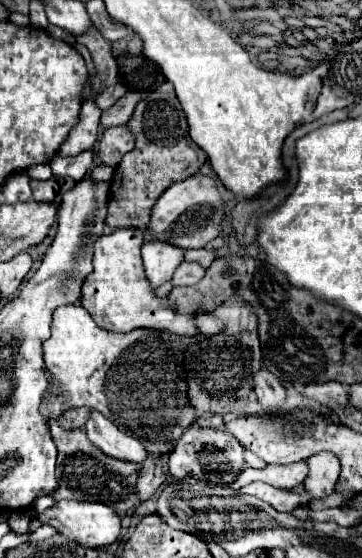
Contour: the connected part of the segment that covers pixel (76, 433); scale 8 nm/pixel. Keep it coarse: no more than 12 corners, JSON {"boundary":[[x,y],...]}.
{"boundary":[[51,418],[59,500],[137,506],[139,468]]}

